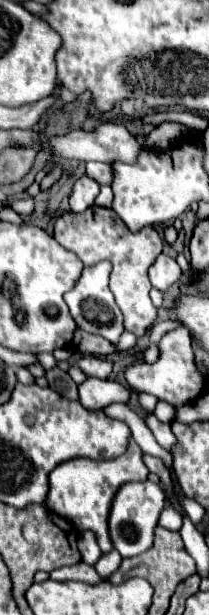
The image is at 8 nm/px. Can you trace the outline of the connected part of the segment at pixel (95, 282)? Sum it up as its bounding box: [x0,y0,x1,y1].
[64,261,124,343]

